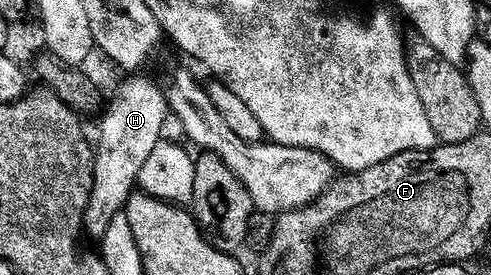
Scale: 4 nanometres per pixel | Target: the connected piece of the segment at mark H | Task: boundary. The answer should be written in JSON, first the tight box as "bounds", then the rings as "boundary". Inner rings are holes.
{"bounds":[83,74,171,240],"boundary":[[[143,74],[125,79],[104,109],[99,144],[95,146],[94,186],[83,222],[84,231],[95,237],[95,240],[102,239],[112,217],[126,207],[141,167],[162,141],[167,116],[169,120],[171,114],[166,93],[161,86],[159,88],[151,79],[143,77]]]}

